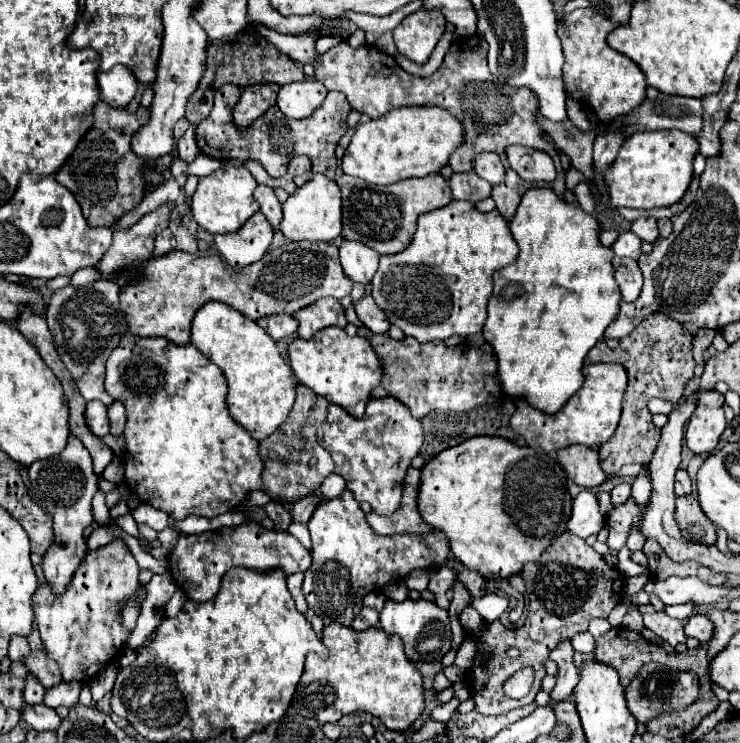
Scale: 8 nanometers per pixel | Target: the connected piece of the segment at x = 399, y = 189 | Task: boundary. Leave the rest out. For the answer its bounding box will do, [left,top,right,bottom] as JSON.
[335,174,453,254]

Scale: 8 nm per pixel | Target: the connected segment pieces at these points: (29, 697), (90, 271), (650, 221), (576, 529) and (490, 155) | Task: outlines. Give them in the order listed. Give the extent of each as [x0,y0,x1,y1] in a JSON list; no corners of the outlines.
[[23,674,45,704],[70,266,100,287],[631,216,659,244],[567,490,605,538],[473,152,505,184]]

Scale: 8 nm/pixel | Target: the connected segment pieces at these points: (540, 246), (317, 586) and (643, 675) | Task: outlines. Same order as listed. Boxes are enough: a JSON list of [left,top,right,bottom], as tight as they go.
[[483,188,621,414],[303,490,443,626],[625,668,699,724]]

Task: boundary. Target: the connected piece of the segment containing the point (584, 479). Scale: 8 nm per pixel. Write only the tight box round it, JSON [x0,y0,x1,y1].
[557,446,607,488]

